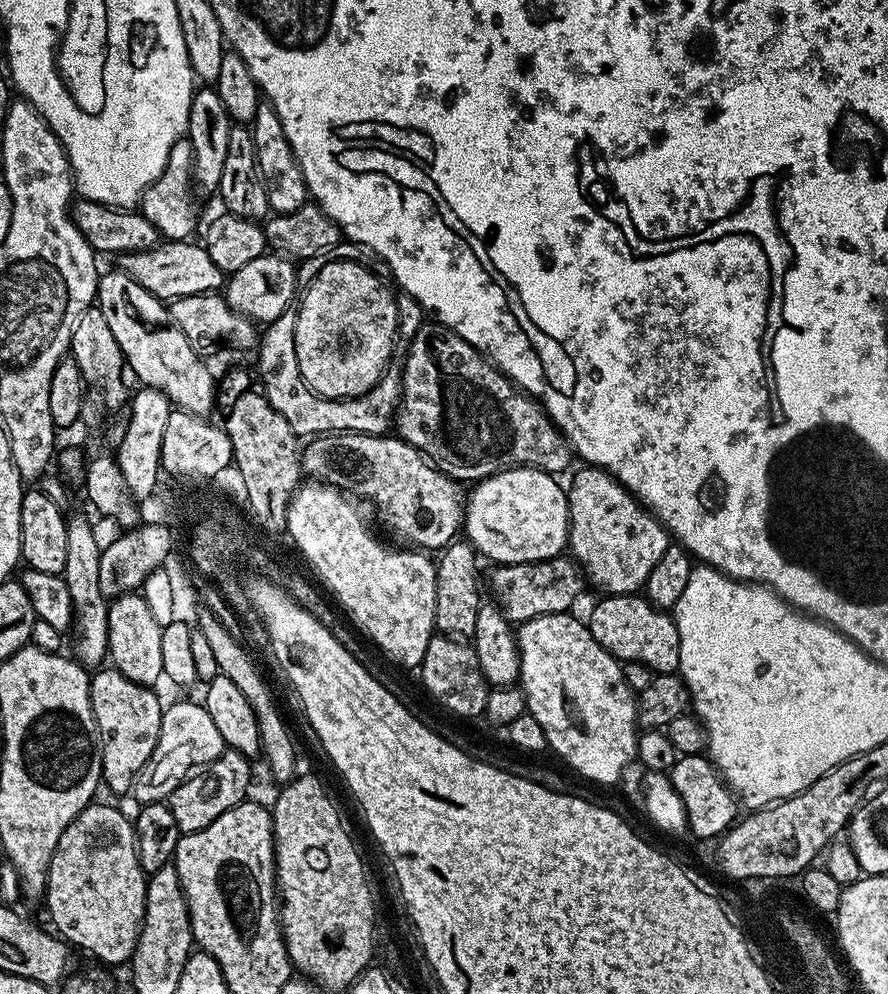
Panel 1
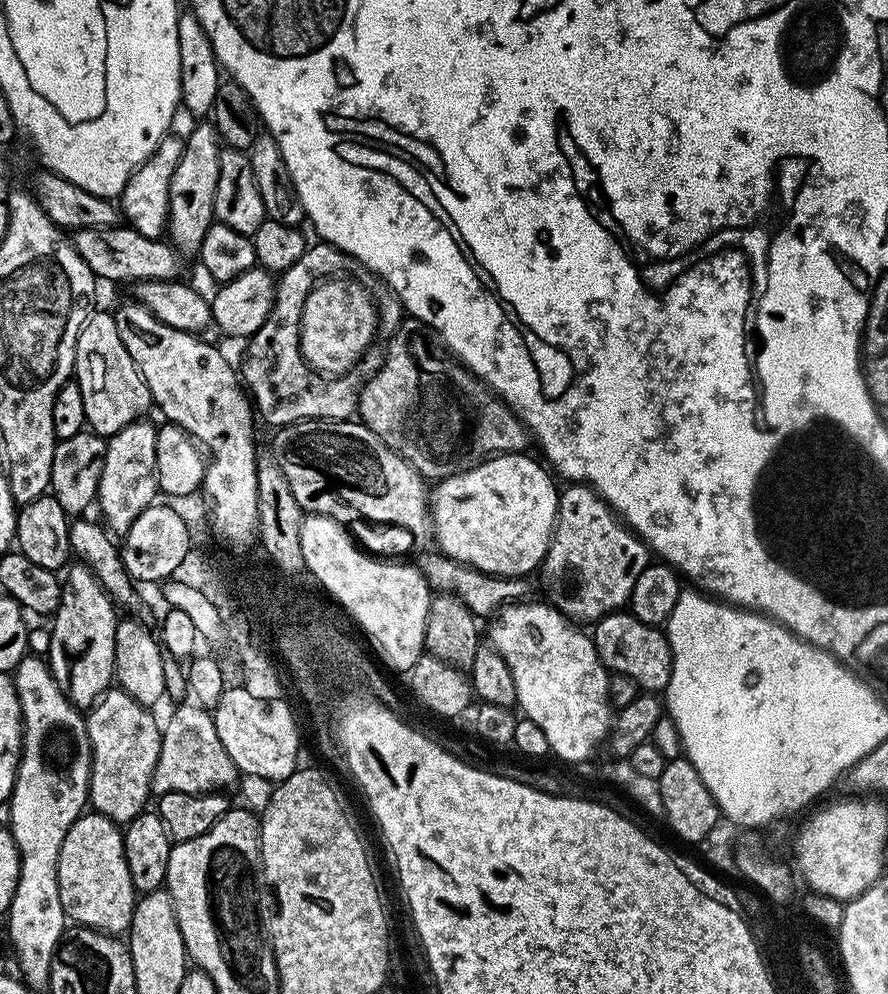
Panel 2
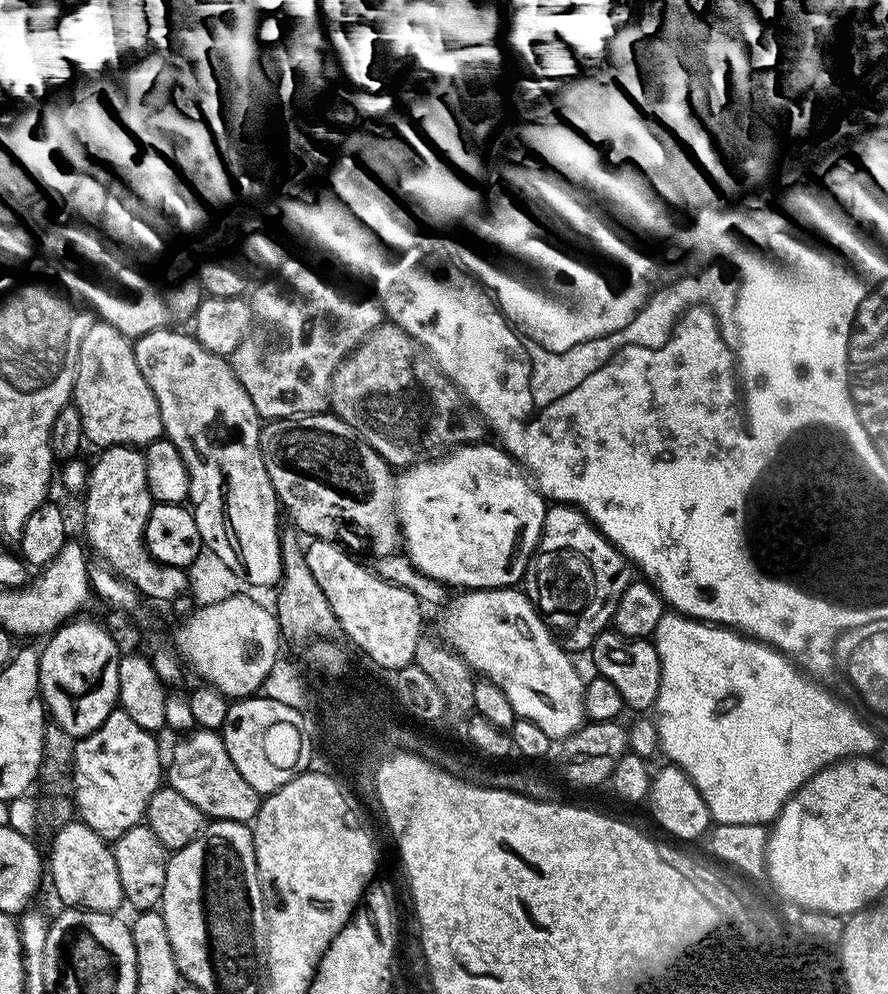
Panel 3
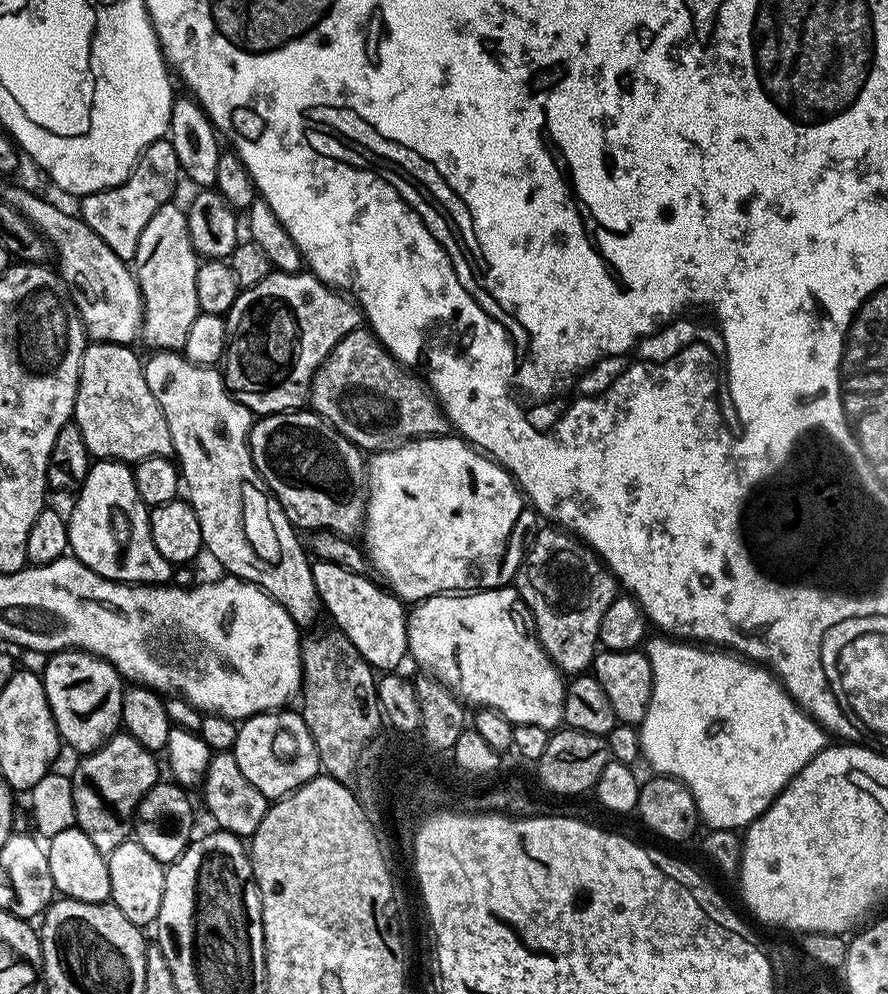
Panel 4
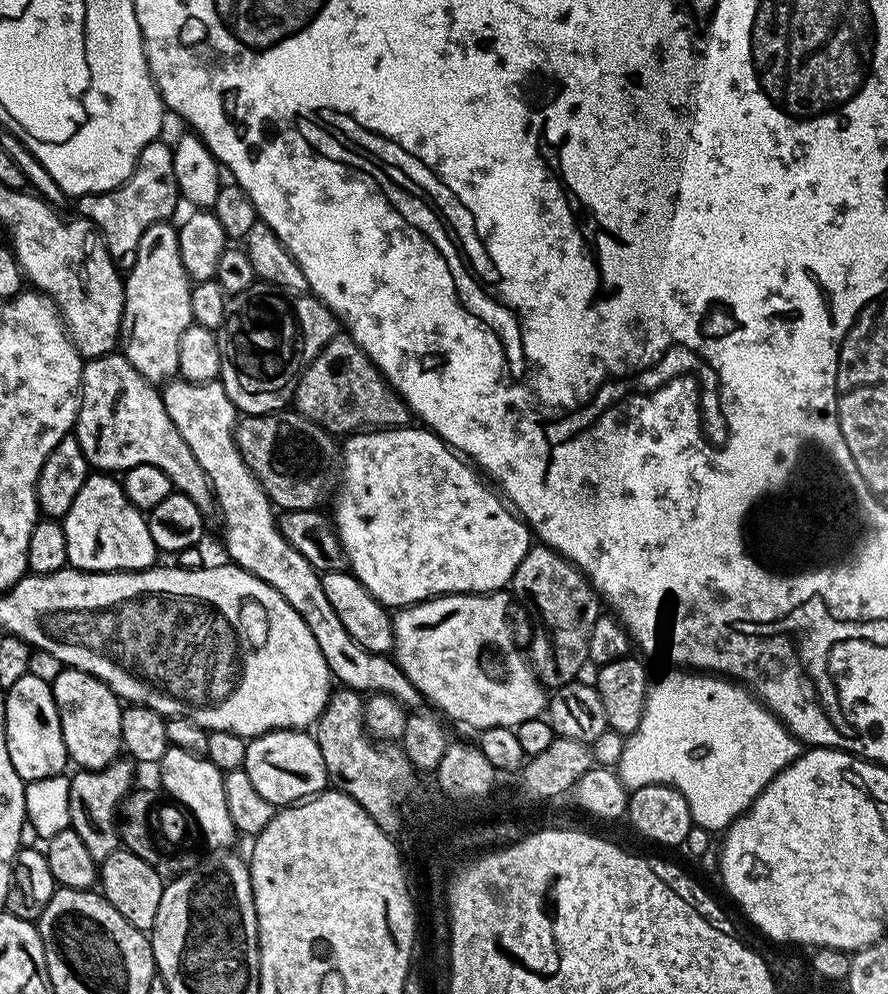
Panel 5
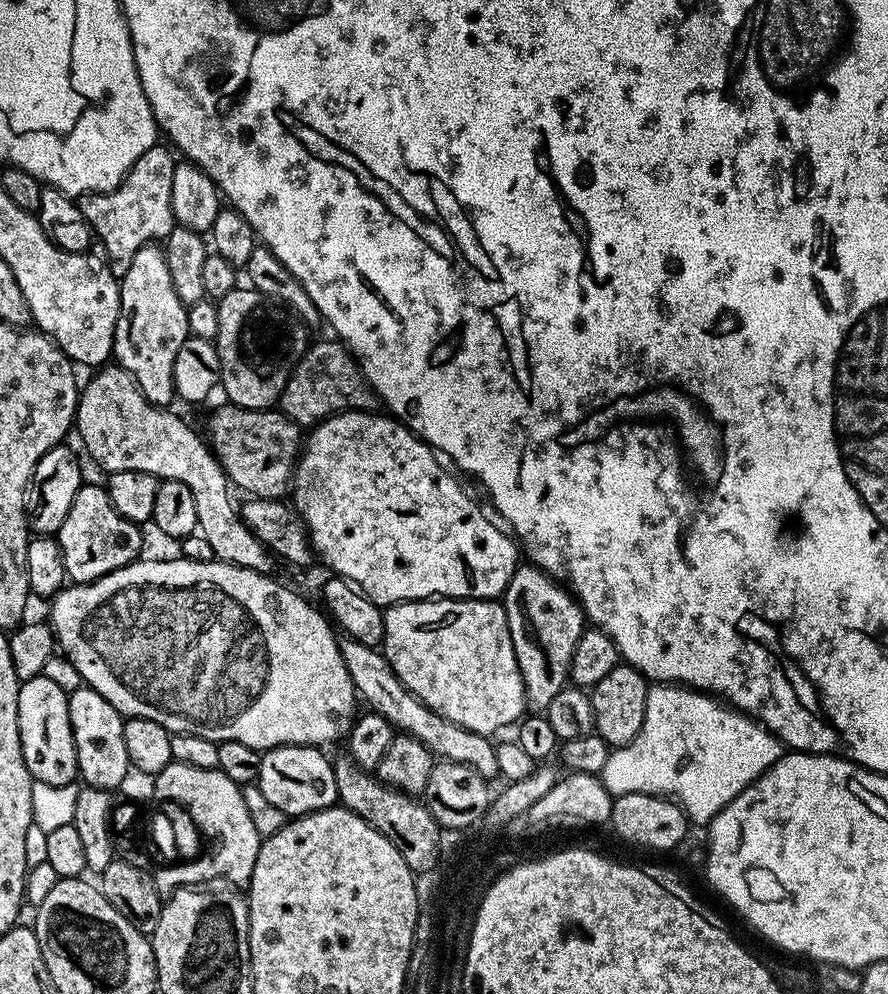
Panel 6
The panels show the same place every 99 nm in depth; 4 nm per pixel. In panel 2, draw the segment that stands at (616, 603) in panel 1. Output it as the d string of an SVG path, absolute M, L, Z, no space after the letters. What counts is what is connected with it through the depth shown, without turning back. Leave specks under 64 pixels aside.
M621 610L595 621L594 628L592 643L609 673L617 672L626 674L626 678L634 678L637 689L648 694L660 694L667 689L672 673L672 651L667 635L657 625L638 622L631 612Z

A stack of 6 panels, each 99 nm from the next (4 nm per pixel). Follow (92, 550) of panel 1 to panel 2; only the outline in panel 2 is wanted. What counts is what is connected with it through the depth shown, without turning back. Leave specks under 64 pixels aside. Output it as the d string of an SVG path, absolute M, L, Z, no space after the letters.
M83 562L73 563L67 572L68 580L66 576L60 590L60 607L54 613L53 624L50 624L46 663L54 682L58 682L68 701L75 708L87 710L100 699L102 693L108 691L116 675L114 638L118 608Z

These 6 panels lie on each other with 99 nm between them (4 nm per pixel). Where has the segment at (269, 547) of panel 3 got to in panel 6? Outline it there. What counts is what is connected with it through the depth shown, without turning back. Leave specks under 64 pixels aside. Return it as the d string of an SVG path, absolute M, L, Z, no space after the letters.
M344 638L340 640L340 653L346 662L346 670L350 674L352 685L356 688L357 697L363 703L365 700L371 711L382 714L382 718L386 718L386 722L390 722L397 733L413 736L415 740L429 748L433 757L441 761L452 760L456 764L468 764L479 776L485 778L500 776L496 744L488 741L491 739L485 733L466 730L450 722L450 718L442 718L442 714L430 710L430 706L423 704L401 682L398 674L394 674L383 651L362 646L362 642L357 640Z

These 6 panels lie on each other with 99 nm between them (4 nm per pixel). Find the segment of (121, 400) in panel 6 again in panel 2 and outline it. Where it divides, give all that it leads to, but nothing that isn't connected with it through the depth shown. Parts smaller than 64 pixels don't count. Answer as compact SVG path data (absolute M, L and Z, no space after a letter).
M93 311L78 334L74 379L82 390L87 427L101 437L111 438L126 426L136 423L152 404L150 390L141 378L134 358L130 358L130 350L126 350L122 338L118 338L116 318L111 311Z

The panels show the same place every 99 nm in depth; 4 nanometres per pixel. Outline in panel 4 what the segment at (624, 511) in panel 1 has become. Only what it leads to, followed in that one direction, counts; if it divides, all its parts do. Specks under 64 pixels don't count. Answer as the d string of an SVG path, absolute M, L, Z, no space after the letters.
M544 526L536 537L531 537L524 559L514 577L514 587L519 599L528 607L532 620L536 623L534 635L539 640L544 653L554 662L554 666L564 674L584 674L591 669L592 660L598 651L600 639L598 626L602 626L602 614L606 606L618 594L616 577L604 565L604 561L573 533L559 526Z

